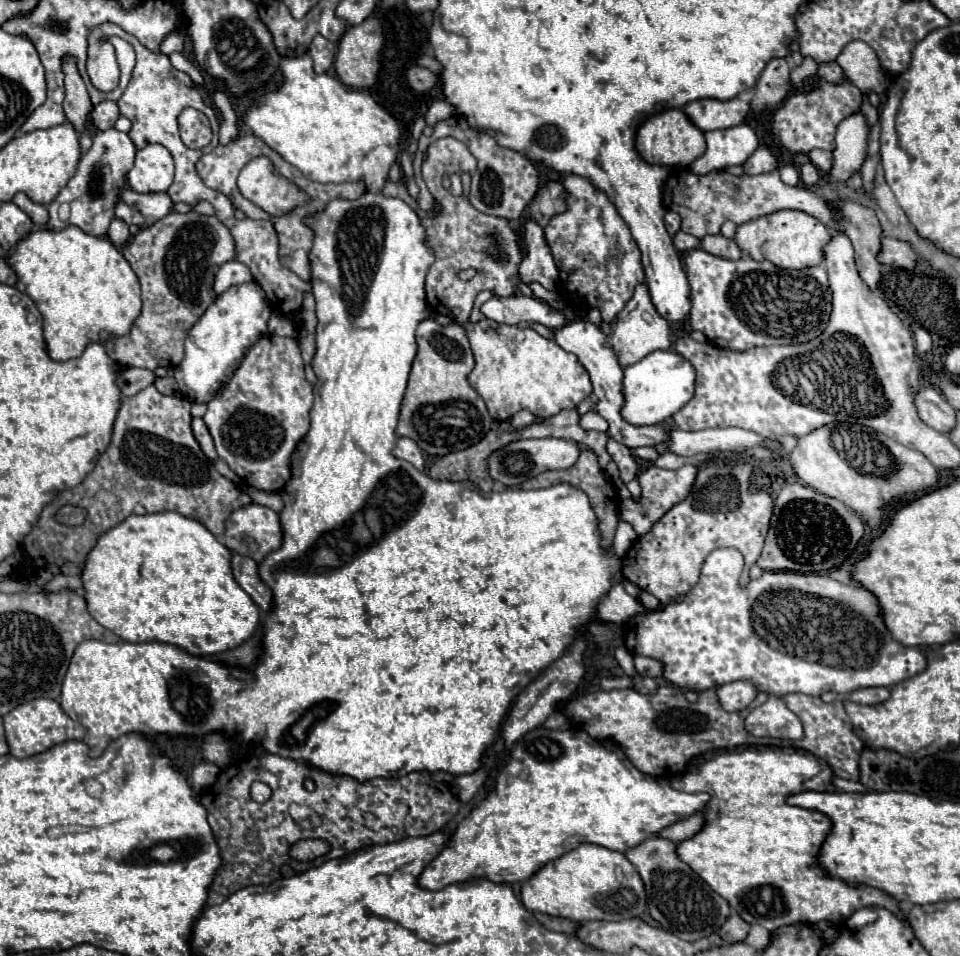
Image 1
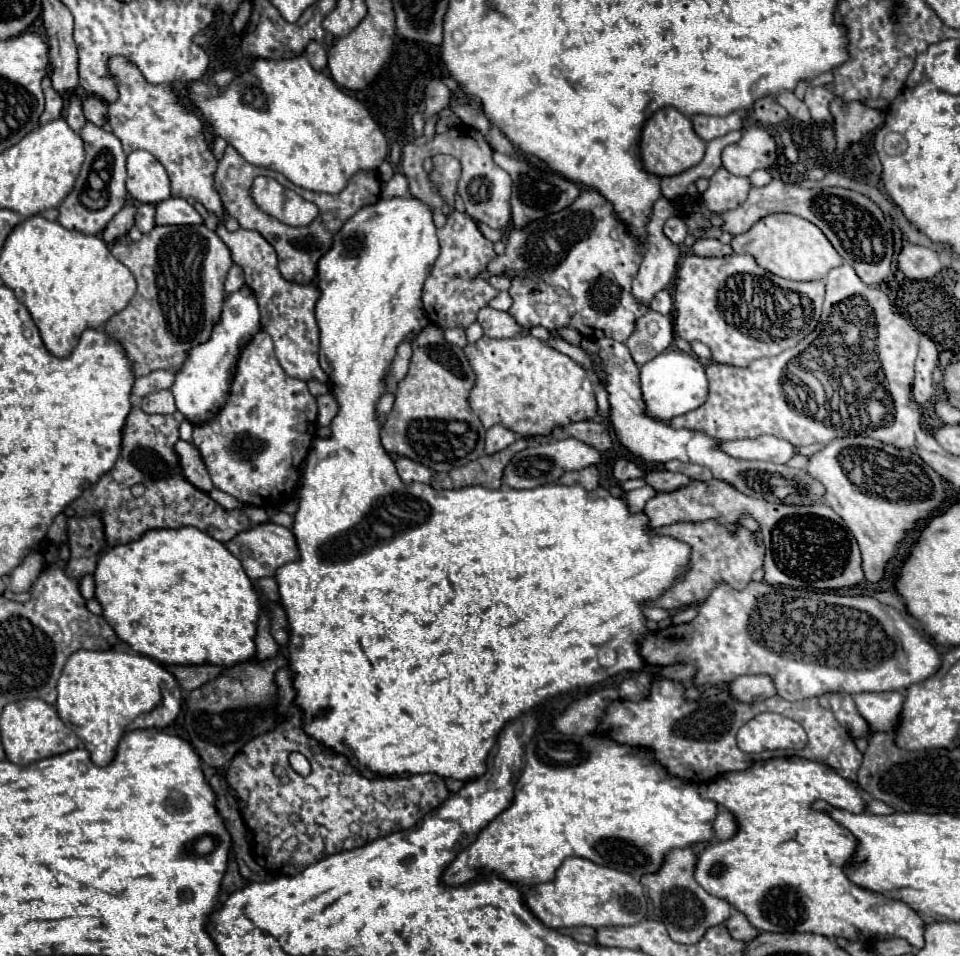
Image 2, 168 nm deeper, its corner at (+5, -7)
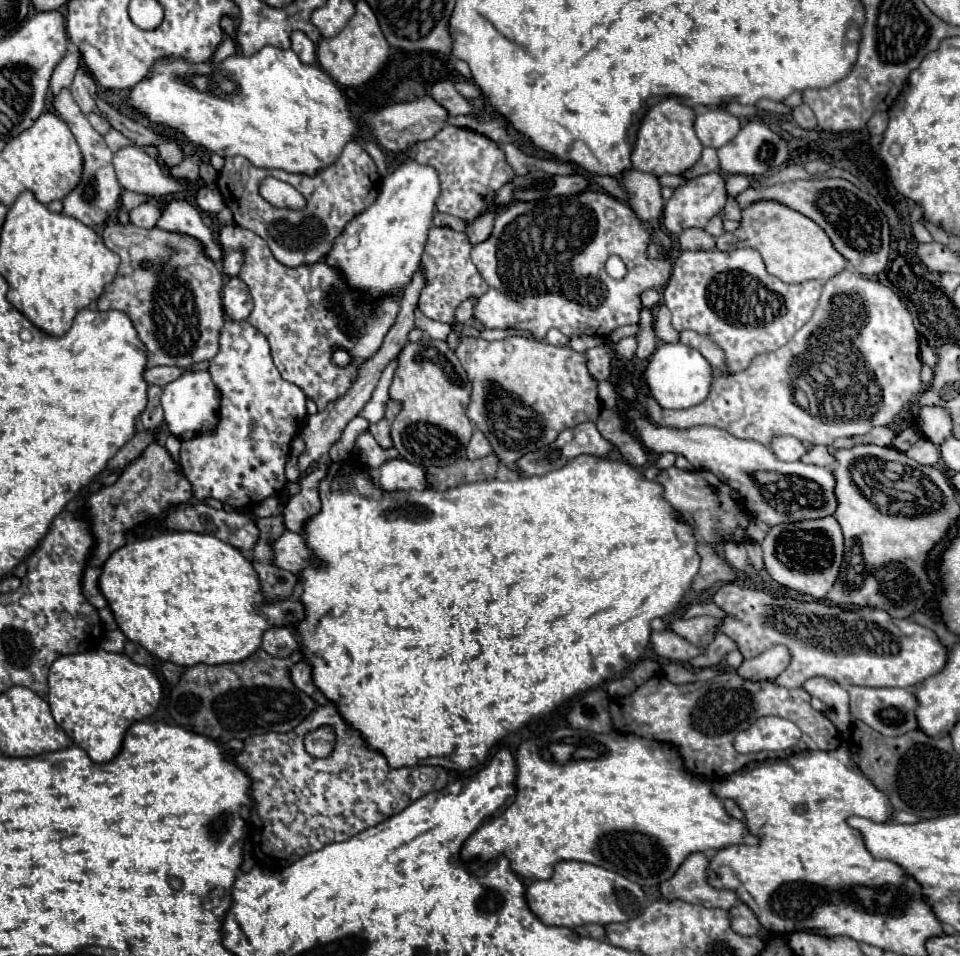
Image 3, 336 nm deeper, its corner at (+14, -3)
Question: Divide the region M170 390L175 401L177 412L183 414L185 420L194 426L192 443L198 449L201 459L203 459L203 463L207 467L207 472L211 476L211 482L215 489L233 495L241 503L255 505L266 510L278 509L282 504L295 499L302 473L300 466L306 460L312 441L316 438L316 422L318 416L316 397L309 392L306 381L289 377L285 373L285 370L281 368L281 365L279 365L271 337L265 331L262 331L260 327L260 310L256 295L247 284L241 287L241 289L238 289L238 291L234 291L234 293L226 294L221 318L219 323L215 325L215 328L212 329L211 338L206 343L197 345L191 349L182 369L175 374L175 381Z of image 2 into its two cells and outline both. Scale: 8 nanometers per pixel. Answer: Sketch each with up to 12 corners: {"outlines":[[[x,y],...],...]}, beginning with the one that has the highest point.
{"outlines":[[[246,284],[170,388],[192,426],[223,409],[239,353],[260,330]],[[260,330],[225,406],[194,426],[215,489],[278,509],[316,438],[316,397]]]}

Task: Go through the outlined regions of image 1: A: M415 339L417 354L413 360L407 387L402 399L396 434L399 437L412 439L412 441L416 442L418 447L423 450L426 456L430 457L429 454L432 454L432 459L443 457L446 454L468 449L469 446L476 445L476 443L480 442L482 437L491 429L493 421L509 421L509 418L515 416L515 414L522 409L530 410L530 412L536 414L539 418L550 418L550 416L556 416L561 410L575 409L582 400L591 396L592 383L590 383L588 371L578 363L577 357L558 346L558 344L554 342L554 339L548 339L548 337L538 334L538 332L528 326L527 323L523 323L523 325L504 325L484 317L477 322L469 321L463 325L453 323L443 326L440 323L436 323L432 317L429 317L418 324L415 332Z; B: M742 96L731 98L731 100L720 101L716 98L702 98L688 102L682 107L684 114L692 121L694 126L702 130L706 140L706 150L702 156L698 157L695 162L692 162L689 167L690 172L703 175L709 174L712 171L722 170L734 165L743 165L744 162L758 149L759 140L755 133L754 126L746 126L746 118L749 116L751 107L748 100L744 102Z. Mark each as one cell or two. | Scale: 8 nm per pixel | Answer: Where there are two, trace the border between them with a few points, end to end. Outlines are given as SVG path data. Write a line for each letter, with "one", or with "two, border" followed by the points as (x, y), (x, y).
A: two, border (463, 325), (474, 361), (466, 379), (485, 403), (487, 412), (493, 420)
B: two, border (745, 122), (743, 121), (722, 129), (712, 129), (705, 133)

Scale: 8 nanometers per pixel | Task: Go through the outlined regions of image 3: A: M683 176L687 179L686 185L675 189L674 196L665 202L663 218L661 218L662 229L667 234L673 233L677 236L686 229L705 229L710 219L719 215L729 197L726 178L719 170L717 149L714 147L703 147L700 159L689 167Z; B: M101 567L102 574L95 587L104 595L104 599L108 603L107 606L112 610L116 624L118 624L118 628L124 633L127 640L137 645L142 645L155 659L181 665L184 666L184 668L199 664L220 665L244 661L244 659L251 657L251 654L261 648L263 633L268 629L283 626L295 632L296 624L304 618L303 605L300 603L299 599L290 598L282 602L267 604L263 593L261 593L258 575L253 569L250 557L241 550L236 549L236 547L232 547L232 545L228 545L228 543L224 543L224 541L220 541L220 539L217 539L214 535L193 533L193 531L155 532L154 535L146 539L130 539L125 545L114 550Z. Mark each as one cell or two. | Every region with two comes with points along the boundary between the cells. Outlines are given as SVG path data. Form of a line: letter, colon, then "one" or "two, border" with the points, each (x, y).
A: two, border (718, 170), (711, 170), (687, 180)
B: one

